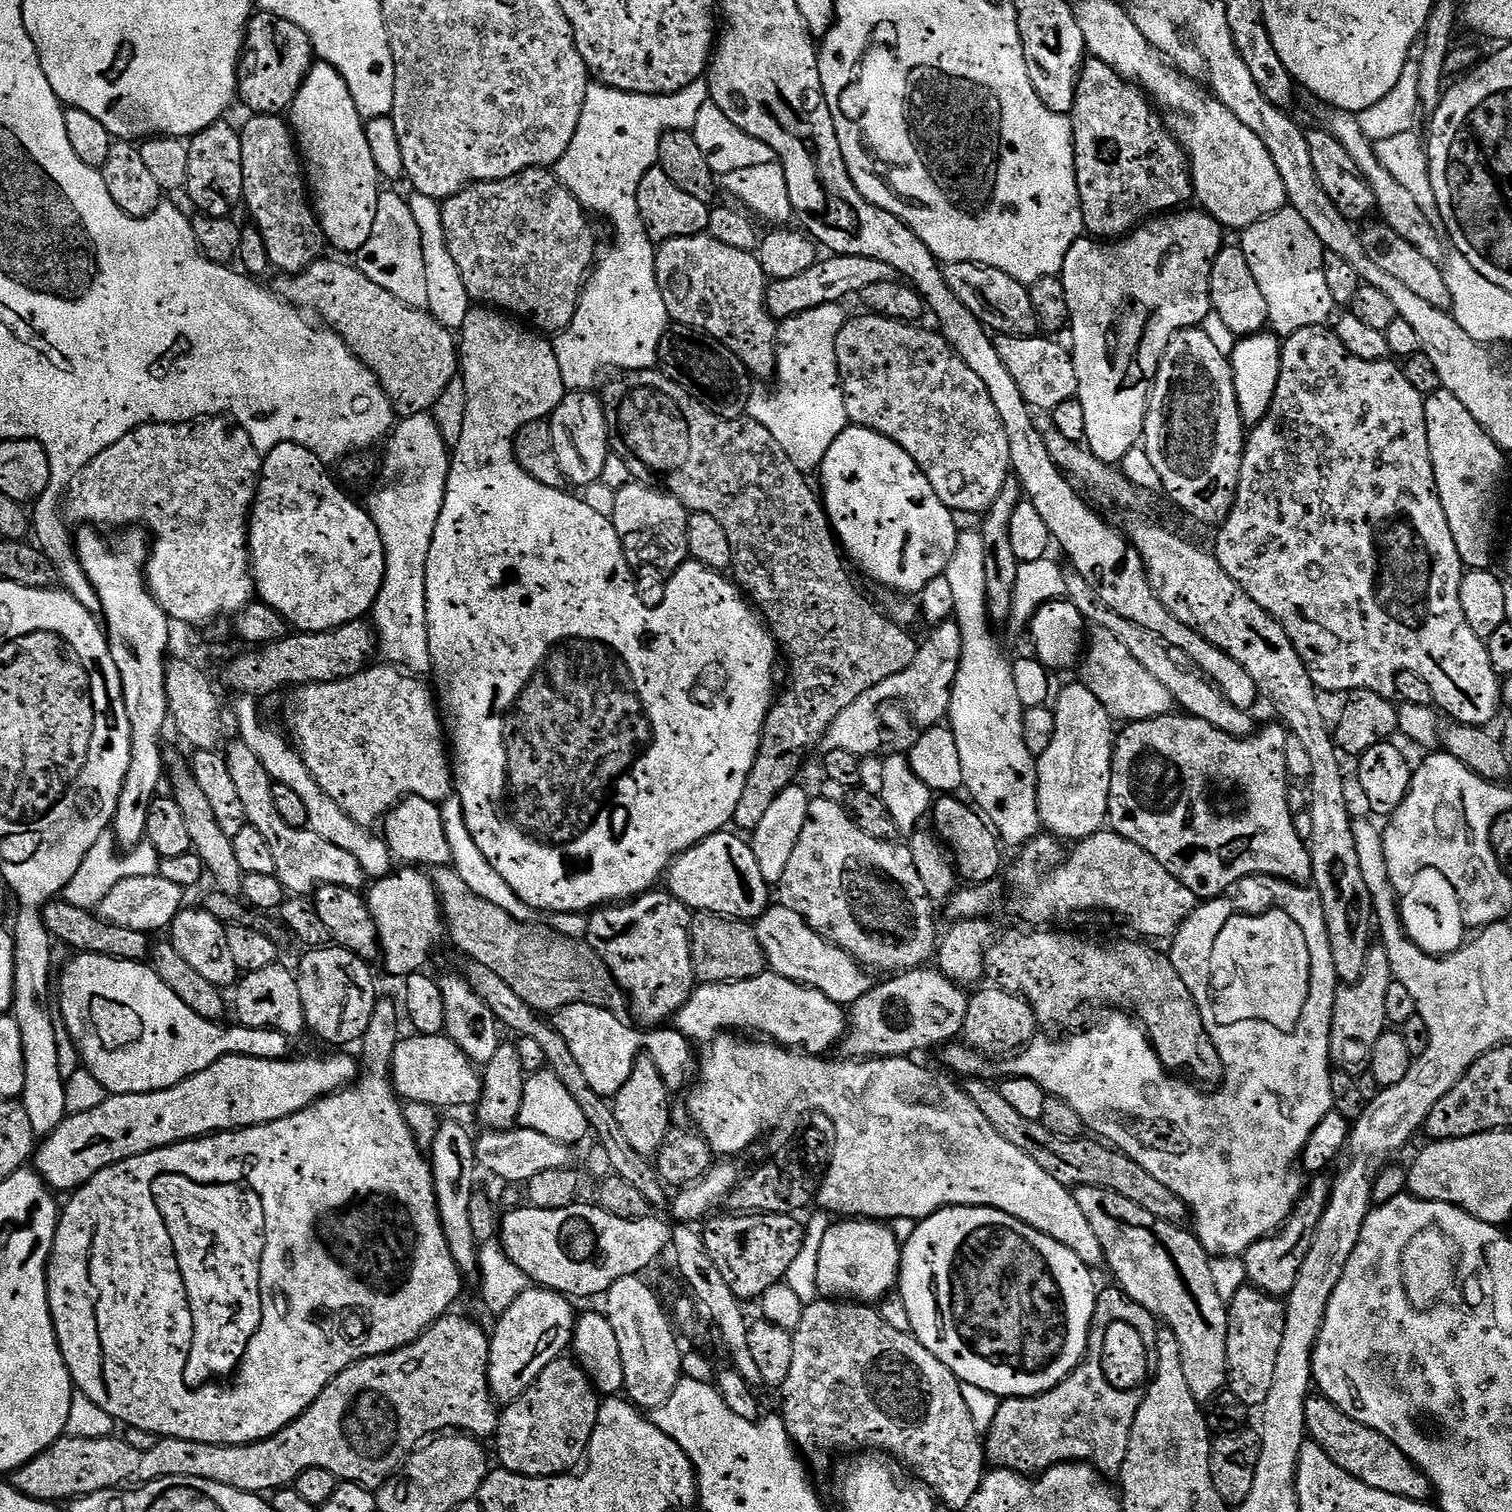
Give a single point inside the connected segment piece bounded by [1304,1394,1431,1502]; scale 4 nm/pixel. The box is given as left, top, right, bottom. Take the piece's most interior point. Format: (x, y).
(1367, 1456)

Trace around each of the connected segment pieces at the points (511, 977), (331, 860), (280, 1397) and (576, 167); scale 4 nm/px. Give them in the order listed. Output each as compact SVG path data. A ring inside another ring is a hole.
M436 866L431 869L432 883L444 909L447 935L465 952L471 961L494 970L526 1006L541 1014L556 1012L559 1008L571 1009L578 1003L592 1003L608 1011L624 1014L630 1001L616 984L606 962L588 945L587 939L575 940L565 932L554 930L547 922L527 924L510 918L502 906L478 898L466 882L456 873L455 867Z
M234 740L234 743L230 744L231 742L227 745L229 748L228 752L226 751L226 759L237 787L238 798L245 807L246 822L261 831L269 843L273 852L275 876L282 882L285 891L293 895L309 895L321 884L363 889L366 877L354 854L347 853L308 828L294 828L283 821L274 806L275 781L266 773L266 768L258 761L258 756L241 740Z
M377 999L374 1006L374 1014L370 1018L370 1026L366 1030L362 1041L362 1047L364 1047L362 1068L363 1071L365 1068L368 1073L365 1076L363 1073L351 1086L340 1089L332 1096L322 1097L321 1100L314 1102L306 1110L302 1110L298 1114L290 1114L278 1122L259 1124L253 1128L238 1128L235 1132L217 1132L210 1136L201 1136L198 1140L184 1140L180 1144L171 1144L153 1152L138 1154L134 1158L126 1158L122 1162L112 1164L109 1168L103 1168L98 1174L94 1174L94 1178L90 1178L83 1186L75 1189L67 1197L67 1200L69 1199L68 1205L65 1208L63 1205L62 1211L59 1213L56 1222L56 1237L52 1243L52 1252L48 1255L48 1301L50 1302L50 1314L54 1322L58 1346L62 1350L62 1358L66 1362L69 1374L72 1376L73 1385L79 1392L90 1398L91 1402L94 1402L95 1405L100 1406L102 1410L110 1414L116 1422L121 1425L124 1423L124 1426L128 1428L146 1430L157 1438L210 1442L211 1444L257 1444L260 1440L265 1440L274 1434L278 1434L290 1422L297 1420L314 1403L318 1398L318 1394L322 1394L325 1386L339 1372L346 1370L359 1360L365 1360L371 1356L381 1356L384 1352L393 1352L399 1348L404 1348L407 1344L412 1344L432 1323L440 1319L441 1316L449 1315L451 1308L448 1307L455 1302L456 1296L461 1294L464 1277L460 1270L457 1269L454 1258L450 1254L450 1246L446 1242L443 1231L435 1230L436 1232L432 1232L432 1224L434 1228L434 1205L436 1202L436 1182L432 1177L432 1165L429 1157L416 1145L410 1126L406 1126L404 1110L401 1101L396 1095L396 1090L392 1086L392 1077L389 1075L392 1067L392 1055L397 1044L402 1039L400 1020L402 1024L402 1016L398 1011L397 1001L395 1004L392 1000ZM168 1324L180 1324L180 1328L176 1328L176 1336L172 1336L172 1332L168 1332ZM216 1324L218 1326L236 1326L236 1328L240 1328L240 1332L250 1332L250 1338L252 1338L250 1352L242 1372L238 1373L234 1383L225 1389L210 1388L210 1386L214 1386L210 1382L212 1366L206 1364L206 1374L208 1374L208 1378L206 1378L204 1372L202 1372L202 1360L200 1360L202 1352L208 1352L208 1340L210 1340L208 1332L212 1332Z
M704 78L669 96L619 92L599 82L589 83L582 114L578 118L578 130L574 130L574 138L566 154L562 154L560 161L554 165L554 171L556 179L562 182L562 186L566 186L566 190L570 190L574 198L578 198L585 213L597 212L598 215L608 219L608 224L612 227L613 240L605 252L603 249L599 253L594 271L589 275L588 283L580 294L580 304L576 308L570 326L559 333L554 340L558 366L562 370L562 382L568 392L595 389L596 379L599 378L603 368L643 372L657 367L658 346L662 334L670 326L670 321L666 302L662 302L662 294L658 290L657 245L646 234L646 226L638 210L638 182L642 182L642 174L646 174L646 170L657 167L660 158L660 139L664 137L666 131L664 120L687 121L708 99L708 81Z

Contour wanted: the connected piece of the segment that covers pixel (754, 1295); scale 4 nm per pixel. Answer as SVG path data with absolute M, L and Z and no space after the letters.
M713 1215L703 1225L705 1228L702 1228L702 1235L706 1242L706 1254L714 1258L714 1266L718 1266L718 1271L721 1272L722 1279L726 1281L726 1286L734 1290L739 1300L749 1302L748 1300L754 1299L755 1301L770 1286L781 1283L787 1277L790 1266L794 1266L804 1245L806 1229L799 1224L796 1216L723 1215Z

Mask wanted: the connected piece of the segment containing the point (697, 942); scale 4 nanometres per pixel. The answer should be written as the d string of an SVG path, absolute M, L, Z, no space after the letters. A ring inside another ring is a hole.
M696 912L690 920L690 935L692 938L692 974L697 981L705 984L728 984L732 980L745 980L746 978L754 978L760 976L766 971L766 961L764 959L764 951L756 937L755 927L751 923L743 920L734 920L730 916L716 916L713 912Z

